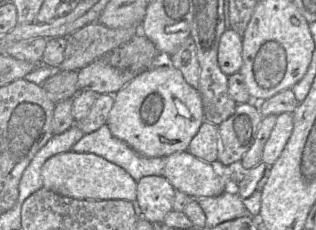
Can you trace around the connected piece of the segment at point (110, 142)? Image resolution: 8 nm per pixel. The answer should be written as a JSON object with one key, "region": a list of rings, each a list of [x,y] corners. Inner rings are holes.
{"region":[[[105,124],[85,134],[71,151],[93,153],[128,172],[136,182],[146,176],[163,176],[166,157],[149,158],[134,151],[127,143],[114,137]]]}

